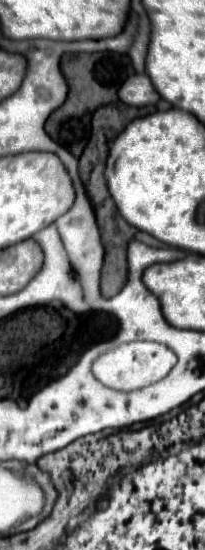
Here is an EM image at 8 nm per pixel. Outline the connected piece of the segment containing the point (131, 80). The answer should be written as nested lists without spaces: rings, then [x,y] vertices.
[[[131,74],[117,90],[117,96],[121,102],[129,106],[147,106],[155,104],[159,100],[159,94],[151,86],[149,78],[145,74]]]

